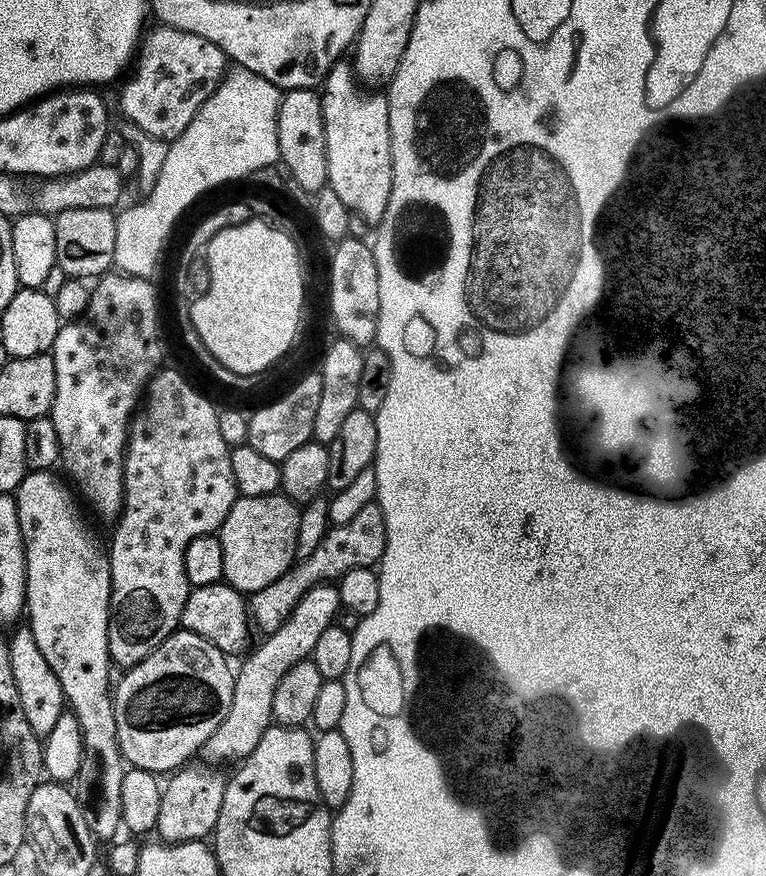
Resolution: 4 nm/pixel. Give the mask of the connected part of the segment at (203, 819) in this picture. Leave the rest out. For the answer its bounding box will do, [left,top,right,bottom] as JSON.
[154,762,226,844]

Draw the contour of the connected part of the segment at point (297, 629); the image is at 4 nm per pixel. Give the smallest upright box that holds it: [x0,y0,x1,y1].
[201,583,340,764]

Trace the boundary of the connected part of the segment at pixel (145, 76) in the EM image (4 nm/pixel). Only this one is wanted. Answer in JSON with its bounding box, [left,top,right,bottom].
[120,26,225,142]

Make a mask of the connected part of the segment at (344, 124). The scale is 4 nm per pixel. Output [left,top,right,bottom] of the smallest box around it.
[320,62,392,222]

